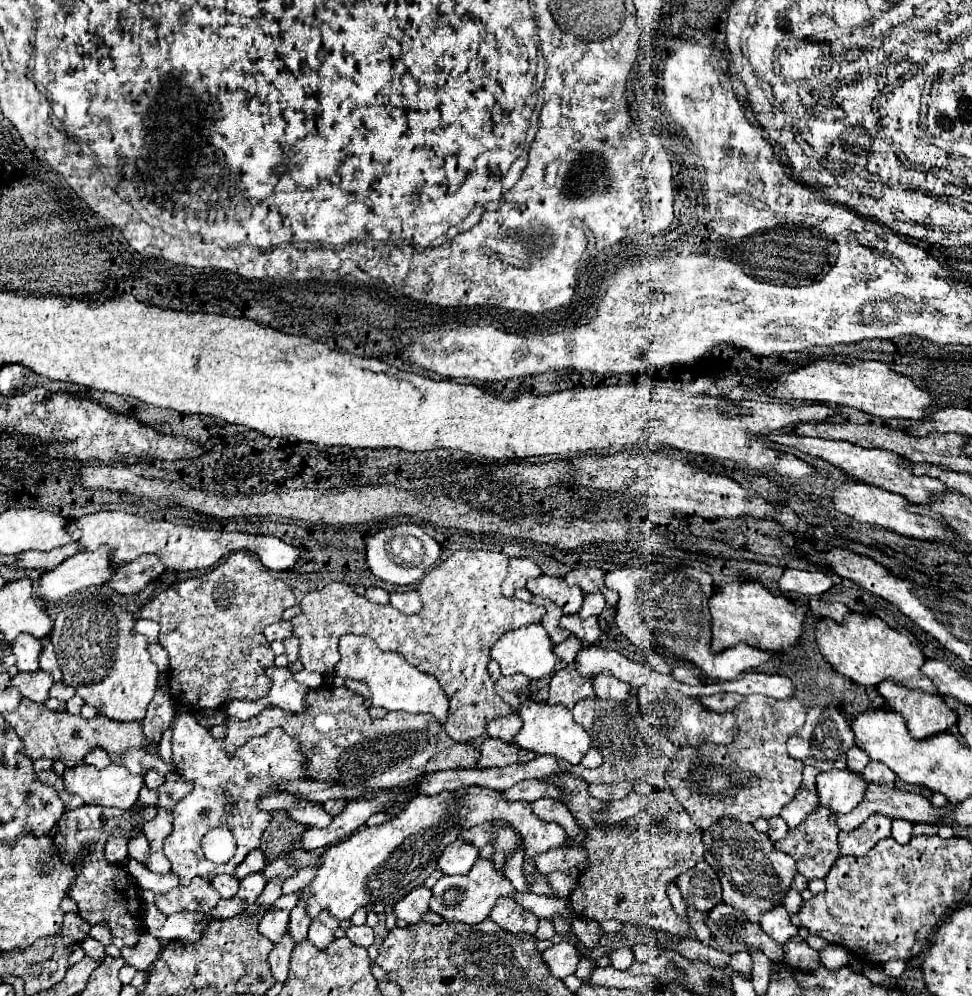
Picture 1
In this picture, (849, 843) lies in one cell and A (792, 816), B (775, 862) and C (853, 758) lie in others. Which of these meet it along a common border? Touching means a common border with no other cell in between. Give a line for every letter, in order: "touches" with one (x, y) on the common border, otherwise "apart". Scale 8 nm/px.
A: apart
B: apart
C: apart

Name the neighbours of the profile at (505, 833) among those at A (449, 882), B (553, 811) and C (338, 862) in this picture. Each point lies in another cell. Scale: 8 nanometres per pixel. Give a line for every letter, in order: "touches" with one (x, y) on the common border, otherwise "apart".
A: touches (495, 866)
B: apart
C: touches (512, 828)

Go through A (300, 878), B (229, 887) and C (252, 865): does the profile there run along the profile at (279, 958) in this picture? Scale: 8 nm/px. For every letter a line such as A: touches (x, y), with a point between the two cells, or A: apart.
A: apart
B: apart
C: apart

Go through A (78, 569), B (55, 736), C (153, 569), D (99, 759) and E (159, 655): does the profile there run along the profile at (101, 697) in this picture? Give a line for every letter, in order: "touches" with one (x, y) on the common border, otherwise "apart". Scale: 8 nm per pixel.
A: touches (82, 589)
B: touches (118, 719)
C: touches (115, 590)
D: apart
E: touches (151, 658)

